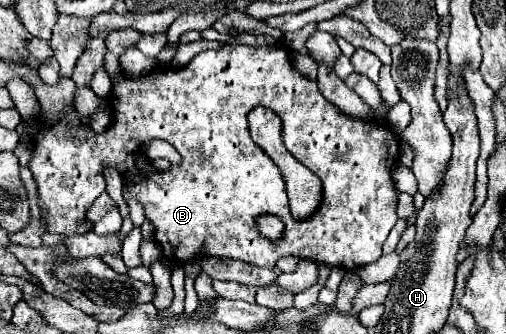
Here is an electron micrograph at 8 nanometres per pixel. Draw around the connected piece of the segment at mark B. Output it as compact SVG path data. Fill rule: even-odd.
M221 46L219 50L207 50L207 52L201 52L197 54L187 66L183 68L175 68L175 66L163 66L163 64L157 64L151 72L143 74L143 76L127 76L121 68L119 72L115 74L115 80L113 80L113 90L111 90L111 110L113 110L113 122L111 126L101 132L101 134L95 134L91 128L87 128L77 110L73 106L65 108L65 114L57 120L57 122L43 122L41 128L37 130L37 134L33 136L33 156L29 160L29 170L33 174L33 180L37 182L37 194L39 194L39 204L41 204L41 220L45 222L47 226L47 232L49 234L59 234L59 236L75 236L75 234L87 234L91 230L91 222L87 220L87 210L91 208L91 204L95 202L95 198L105 192L105 178L103 178L103 170L105 168L115 168L123 180L125 180L125 190L129 194L129 198L135 198L137 202L143 204L145 208L145 218L155 226L155 242L161 246L163 250L163 256L165 260L173 262L173 264L187 264L199 256L215 256L215 258L233 258L233 260L243 260L243 262L249 262L249 264L255 264L255 266L261 266L261 268L273 268L275 262L283 256L295 256L295 258L311 258L313 262L319 262L319 264L329 264L329 266L341 266L345 270L355 270L359 266L365 266L365 264L371 264L375 262L379 256L381 256L381 246L385 242L385 238L389 236L391 228L395 226L397 222L397 192L395 192L395 186L393 186L393 180L391 180L391 172L393 168L397 166L399 162L399 142L393 134L393 130L389 128L389 124L381 124L379 120L369 120L369 124L365 120L359 120L359 118L353 118L353 116L347 116L343 114L337 106L333 106L331 102L327 102L323 98L323 94L319 92L317 88L317 82L311 80L311 78L305 78L303 74L299 74L295 70L295 66L291 64L291 58L289 58L289 50L283 48L283 46ZM255 106L265 106L269 110L273 110L283 126L281 126L281 138L283 138L283 144L285 148L303 164L307 166L311 172L315 172L321 182L323 182L323 200L319 204L319 210L315 210L309 218L305 220L295 220L289 212L289 198L287 198L287 192L285 192L285 180L277 168L277 164L251 140L249 136L249 126L247 126L247 114L255 108ZM151 140L167 140L175 146L175 150L181 154L183 162L181 166L173 166L169 170L159 170L151 164L151 160L143 154L143 148L147 142ZM265 214L273 214L277 218L283 220L283 234L281 234L281 240L277 242L277 246L269 246L269 238L261 236L257 232L257 216L265 216Z

